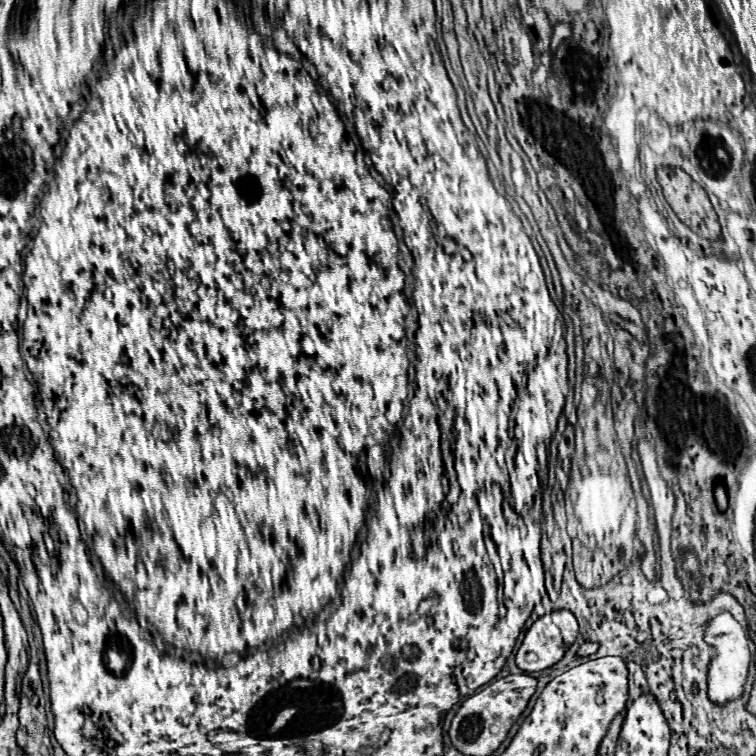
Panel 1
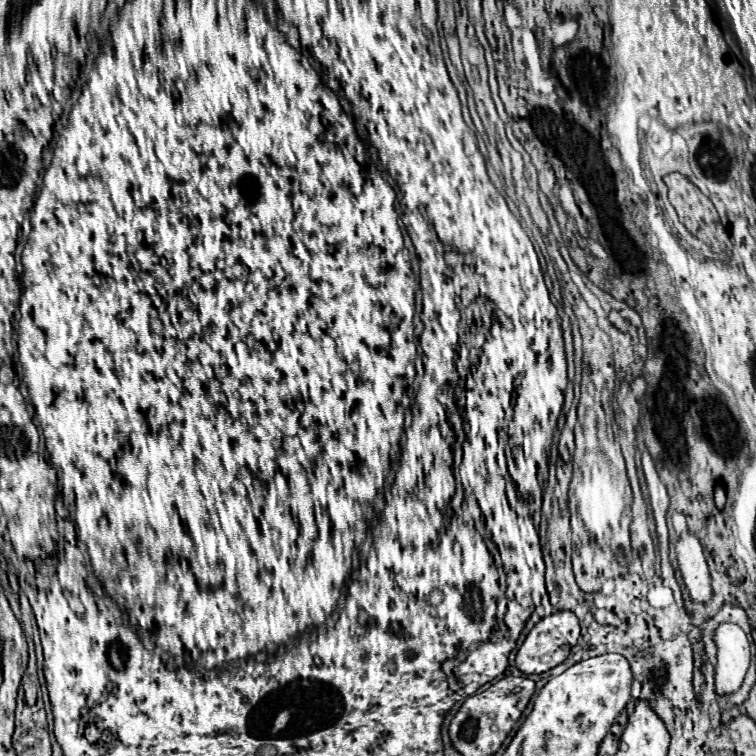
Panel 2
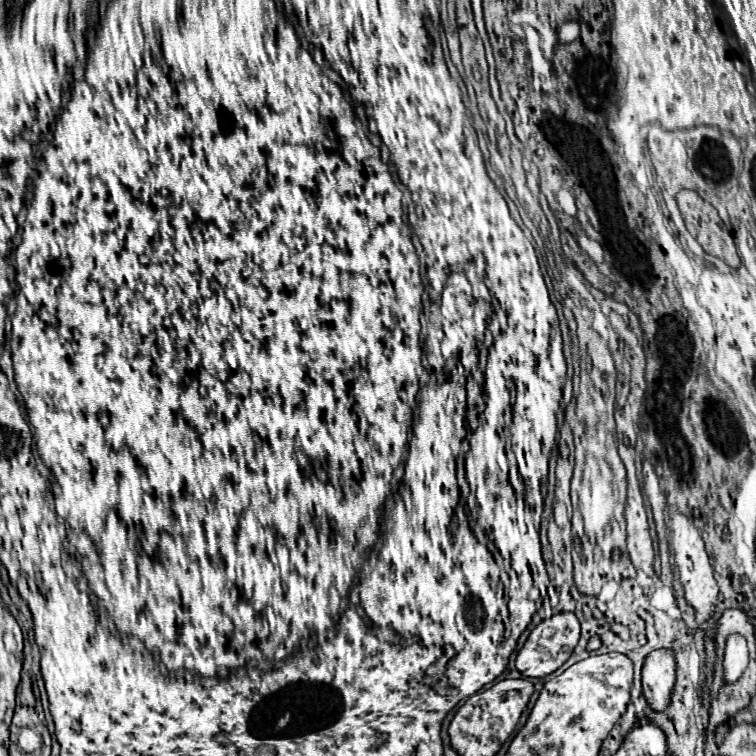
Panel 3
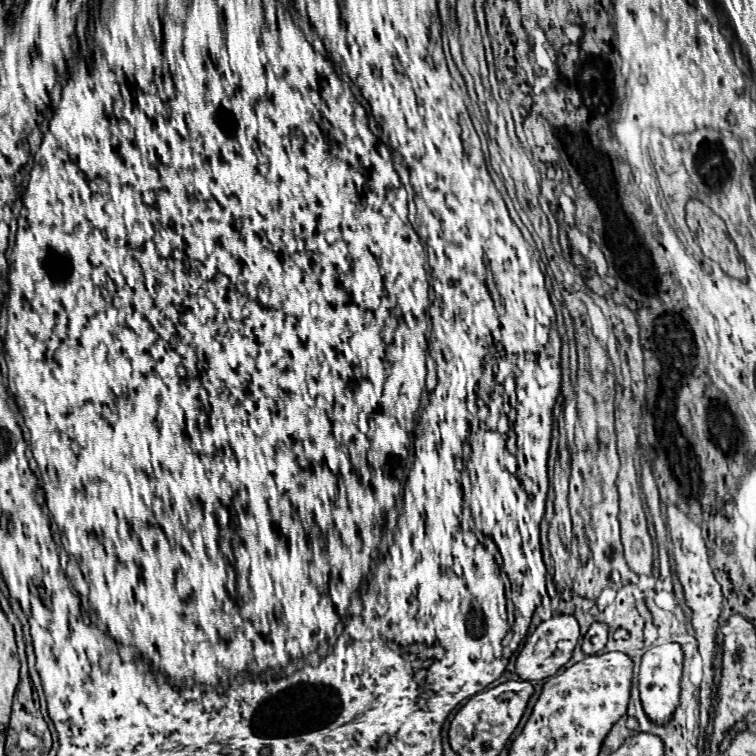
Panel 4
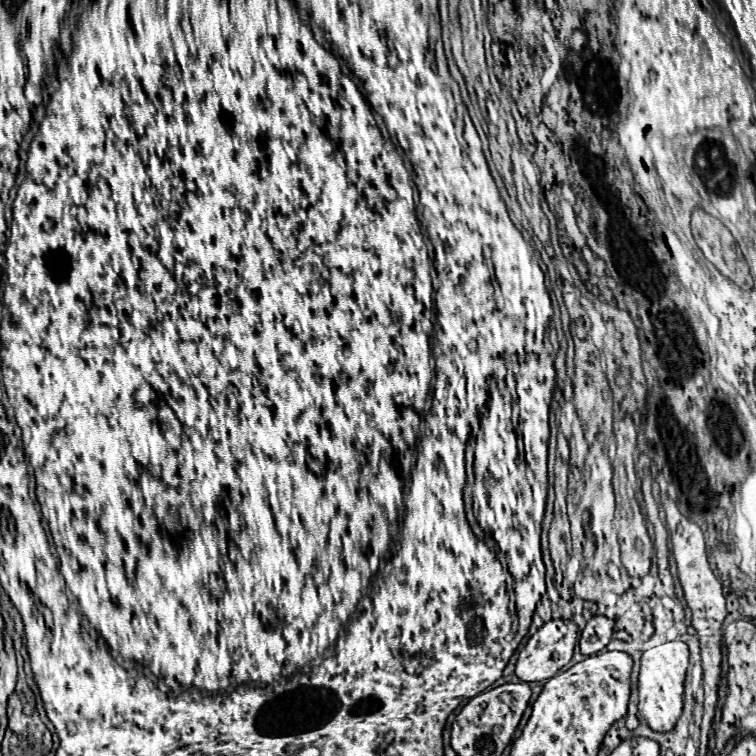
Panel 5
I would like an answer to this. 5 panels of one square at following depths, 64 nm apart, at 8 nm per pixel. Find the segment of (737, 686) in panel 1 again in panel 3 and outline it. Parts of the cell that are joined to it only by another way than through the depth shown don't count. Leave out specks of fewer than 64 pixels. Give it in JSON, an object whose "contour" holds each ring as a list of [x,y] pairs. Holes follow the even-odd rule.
{"contour":[[[740,634],[728,636],[726,642],[726,658],[724,658],[724,670],[726,670],[726,680],[734,682],[742,676],[744,668],[749,663],[749,651],[747,642]]]}

